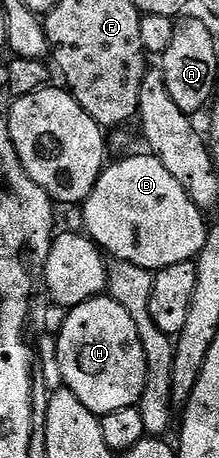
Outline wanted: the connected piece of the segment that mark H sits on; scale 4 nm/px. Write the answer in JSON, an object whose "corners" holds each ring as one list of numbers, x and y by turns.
{"corners":[[102,294,68,309,66,322,56,337,63,385,73,391,75,398,79,398,79,402,83,402,87,410,100,418,111,414,111,410,132,408,138,403,144,392,146,379,143,345,139,340,135,322,119,301,113,300,108,294]]}

